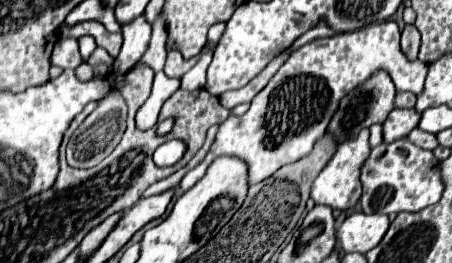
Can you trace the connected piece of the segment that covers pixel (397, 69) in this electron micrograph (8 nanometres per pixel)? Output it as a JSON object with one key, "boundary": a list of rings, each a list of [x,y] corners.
{"boundary":[[[386,20],[386,22],[380,22],[380,24],[368,24],[366,28],[360,28],[356,32],[334,34],[334,36],[324,38],[324,40],[318,38],[318,40],[302,46],[276,72],[276,76],[268,82],[268,86],[260,94],[254,96],[254,100],[250,104],[250,110],[244,116],[230,114],[228,120],[220,124],[216,140],[210,146],[206,158],[182,178],[180,192],[186,192],[188,188],[192,188],[204,176],[210,162],[218,156],[238,156],[238,158],[242,158],[248,164],[250,184],[258,184],[258,182],[266,180],[268,176],[272,176],[278,168],[300,160],[302,156],[306,156],[312,150],[314,142],[326,132],[328,122],[332,120],[340,98],[346,96],[346,92],[354,90],[358,84],[366,82],[378,68],[392,74],[396,90],[410,90],[414,94],[420,94],[422,88],[424,88],[426,64],[420,62],[420,60],[408,60],[404,56],[404,52],[400,50],[400,30],[398,30],[398,24],[394,20]]]}

